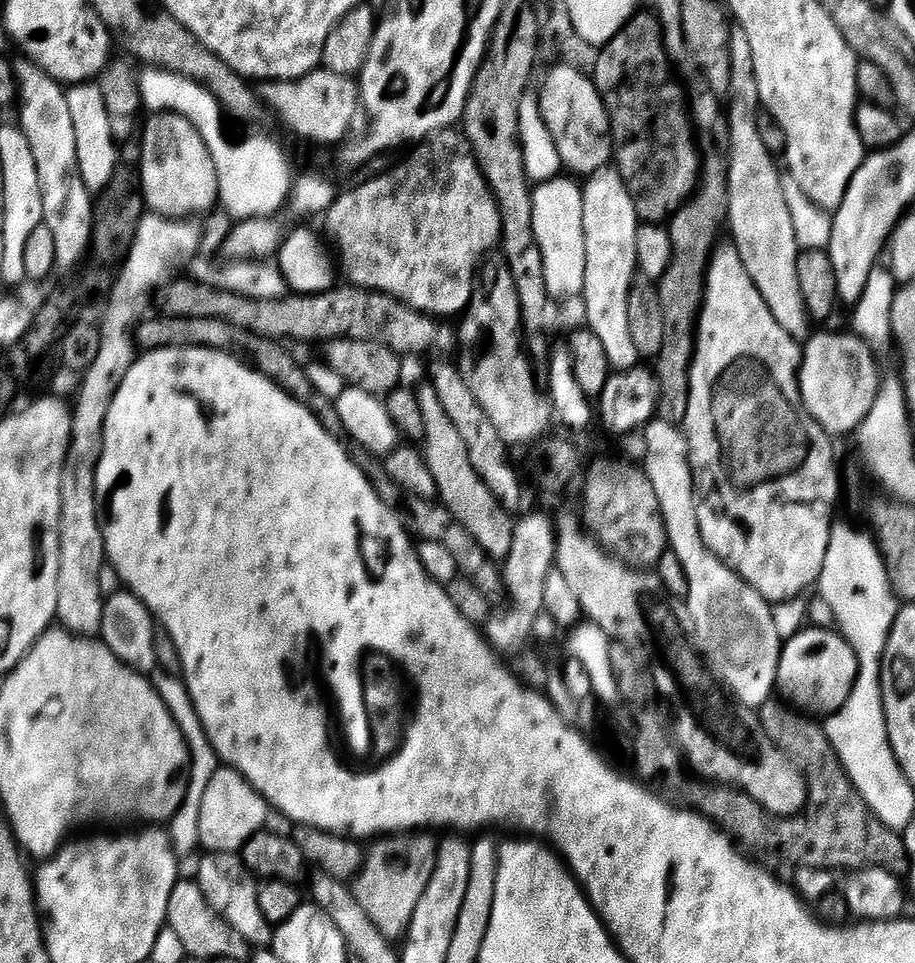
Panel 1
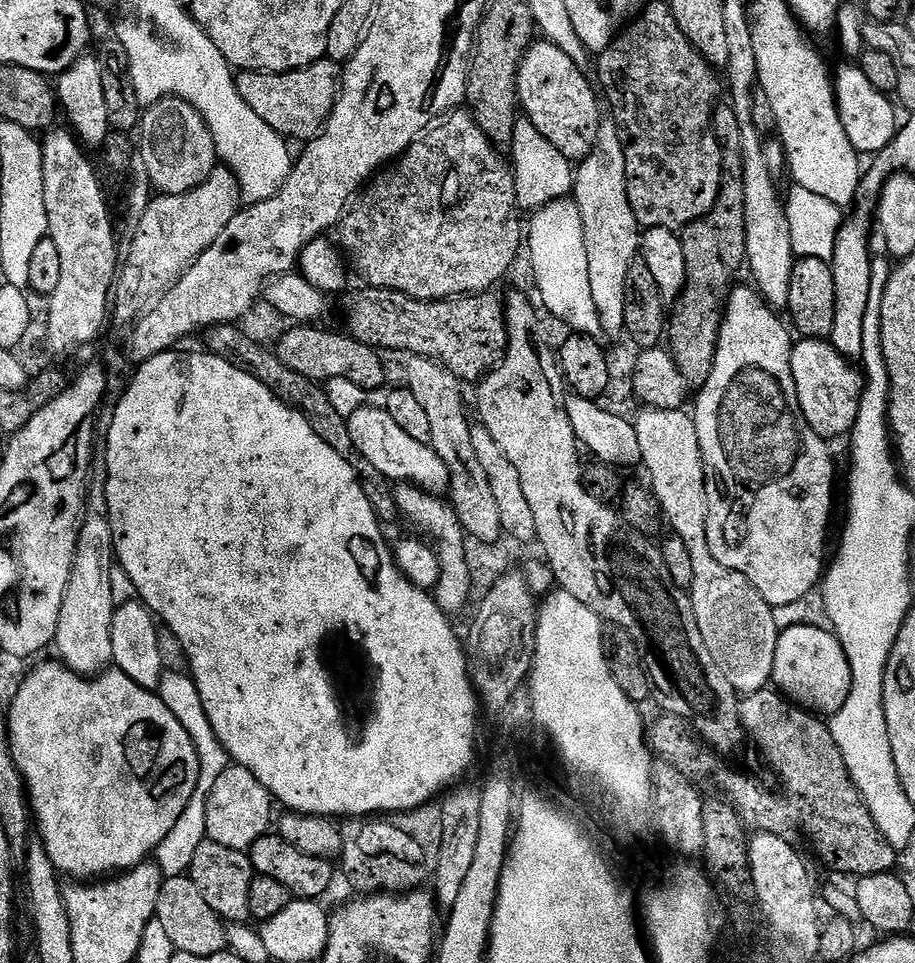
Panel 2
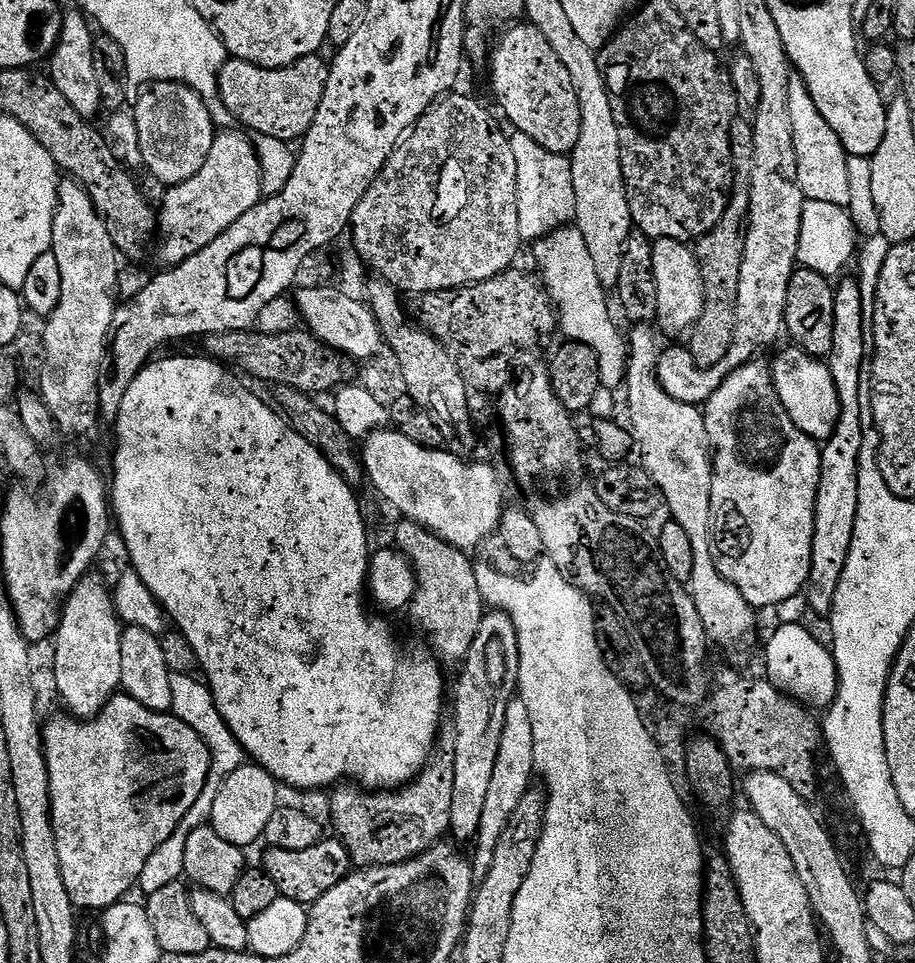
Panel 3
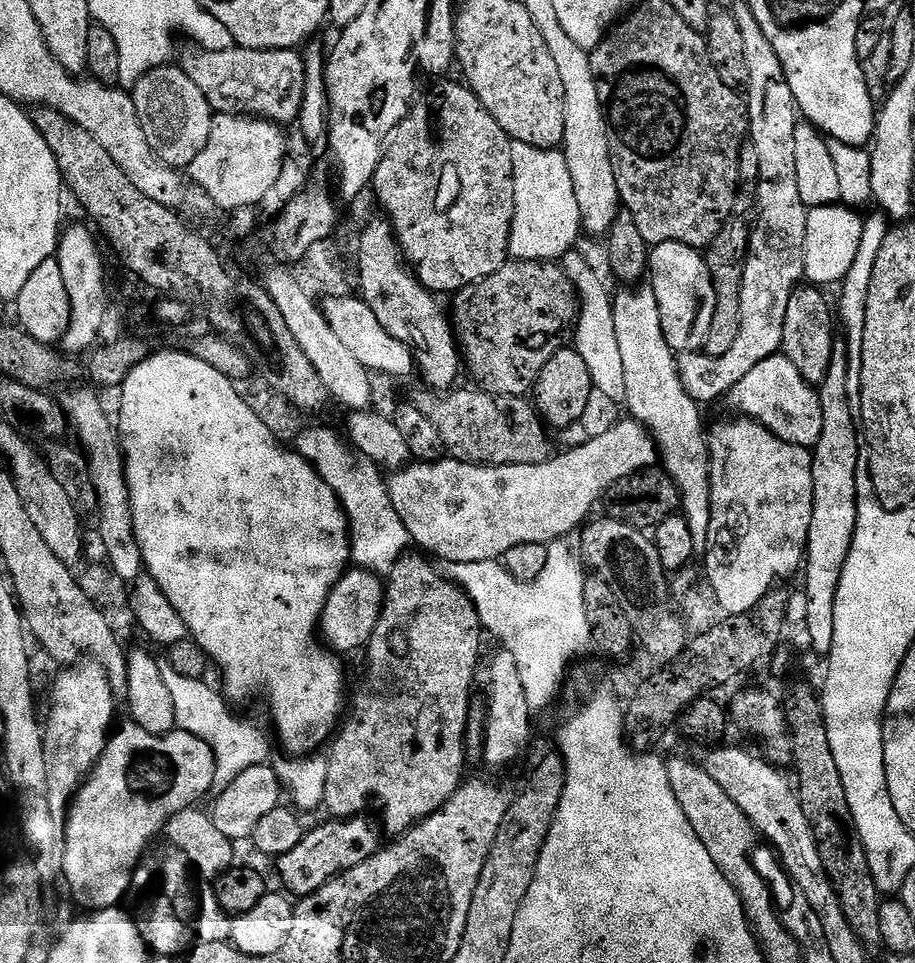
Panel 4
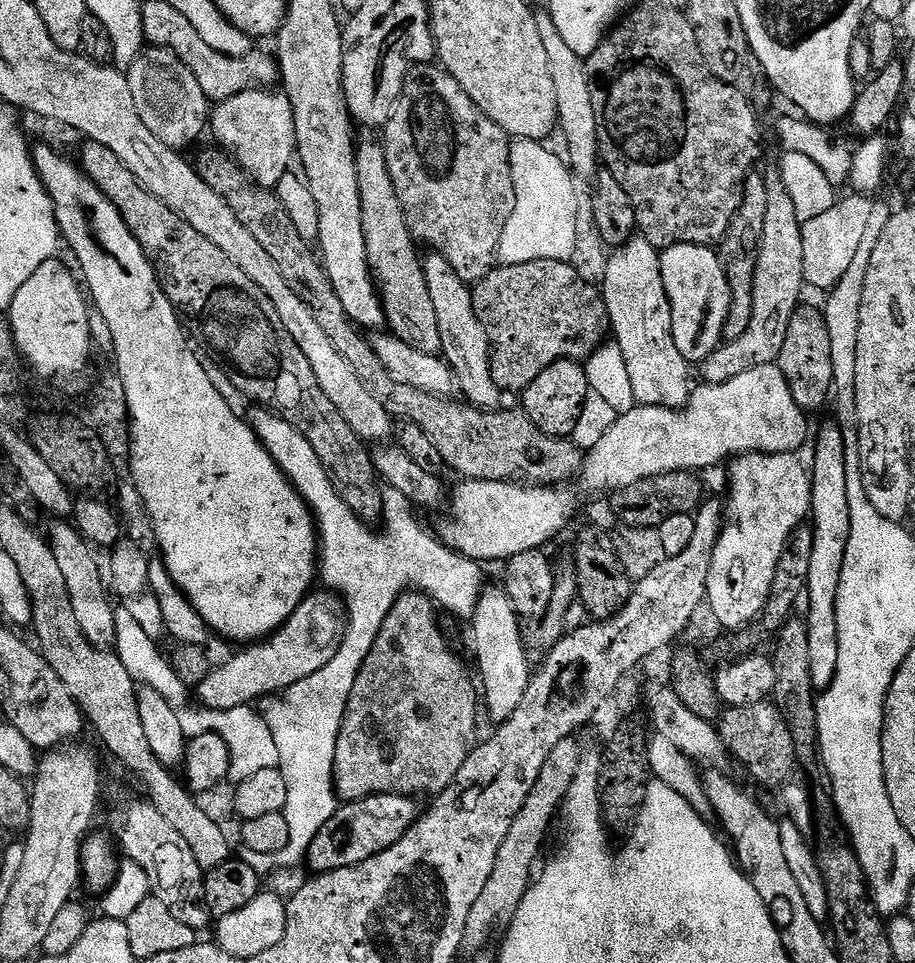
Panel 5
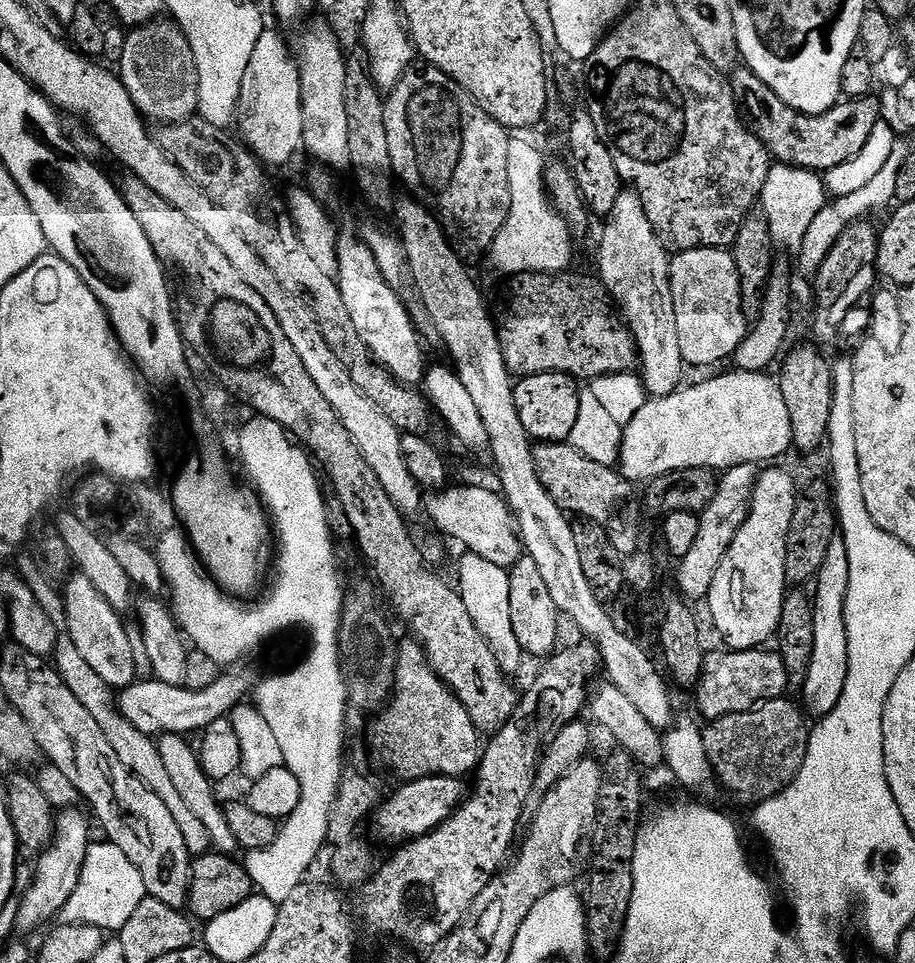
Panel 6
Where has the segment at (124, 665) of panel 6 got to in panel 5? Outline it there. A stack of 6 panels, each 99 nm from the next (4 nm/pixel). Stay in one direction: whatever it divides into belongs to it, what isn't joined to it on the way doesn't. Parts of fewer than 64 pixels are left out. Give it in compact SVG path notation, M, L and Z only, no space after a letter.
M56 522L46 539L54 550L54 559L62 570L62 578L66 582L66 592L70 594L70 604L74 610L74 618L78 618L78 626L82 634L95 648L111 649L116 643L114 620L116 608L110 599L110 588L106 583L105 573L100 573L100 560L97 549L89 544L75 526L68 522Z

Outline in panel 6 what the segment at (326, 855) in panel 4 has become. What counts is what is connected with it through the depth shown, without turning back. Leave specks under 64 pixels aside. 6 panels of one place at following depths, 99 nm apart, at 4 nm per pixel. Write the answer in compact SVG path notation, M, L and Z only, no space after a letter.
M427 776L401 783L392 797L381 799L375 813L376 832L384 840L407 842L433 832L438 825L450 818L465 799L463 779L455 776Z

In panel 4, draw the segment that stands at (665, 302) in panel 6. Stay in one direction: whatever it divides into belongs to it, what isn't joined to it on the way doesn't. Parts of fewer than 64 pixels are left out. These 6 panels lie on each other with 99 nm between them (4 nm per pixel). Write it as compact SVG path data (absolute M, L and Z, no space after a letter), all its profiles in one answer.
M628 286L620 291L624 292L615 293L612 309L614 310L614 330L618 334L618 346L622 353L622 367L626 373L626 398L623 403L626 405L627 415L643 424L655 440L659 463L680 492L680 508L686 522L689 523L696 552L703 554L708 551L712 478L708 436L706 428L704 432L704 420L700 417L702 408L694 398L690 398L686 386L682 386L677 353L673 352L672 347L666 342L666 334L662 334L662 314L658 310L658 298L654 298L654 290L650 286Z

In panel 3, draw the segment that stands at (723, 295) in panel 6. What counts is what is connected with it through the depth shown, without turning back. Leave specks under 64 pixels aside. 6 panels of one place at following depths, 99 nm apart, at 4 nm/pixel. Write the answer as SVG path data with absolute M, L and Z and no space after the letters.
M657 240L652 250L654 282L657 283L655 327L668 336L684 336L692 331L703 310L704 283L695 251L683 240Z

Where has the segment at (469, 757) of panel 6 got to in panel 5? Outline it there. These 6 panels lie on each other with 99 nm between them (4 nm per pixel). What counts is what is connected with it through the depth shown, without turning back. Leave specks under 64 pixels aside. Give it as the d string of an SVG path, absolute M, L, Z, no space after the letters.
M408 591L399 596L386 618L382 622L382 630L378 630L378 638L366 658L362 662L362 670L358 670L358 678L354 678L354 690L350 690L348 705L344 711L344 721L338 734L338 742L334 750L334 770L332 771L332 781L336 787L336 795L341 801L361 800L367 796L377 796L378 794L398 794L399 796L410 796L421 798L435 798L440 793L445 792L458 778L458 770L467 762L468 756L478 743L476 736L476 704L478 708L478 688L468 677L468 672L464 669L462 661L456 657L454 649L448 645L448 640L444 637L444 632L439 628L440 620L436 617L438 613L437 605L431 596L423 592Z

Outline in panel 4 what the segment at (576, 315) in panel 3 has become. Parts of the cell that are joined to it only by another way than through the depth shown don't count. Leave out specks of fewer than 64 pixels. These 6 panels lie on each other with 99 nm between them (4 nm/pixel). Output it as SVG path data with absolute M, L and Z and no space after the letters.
M573 250L563 257L562 267L568 277L572 279L572 284L576 287L576 294L580 297L580 311L574 329L574 347L578 354L586 361L586 366L590 369L592 387L602 390L607 397L623 402L626 398L626 373L622 367L622 353L618 346L618 334L614 330L614 310L612 309L613 297L608 296L609 285L598 280L593 270L590 270L579 252Z

